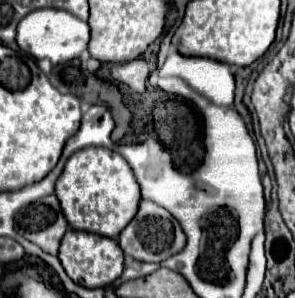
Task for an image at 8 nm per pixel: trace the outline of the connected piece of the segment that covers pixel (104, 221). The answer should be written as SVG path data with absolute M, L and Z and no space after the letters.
M107 148L77 150L65 164L55 182L55 196L73 230L93 232L107 238L117 238L123 226L131 222L139 206L139 184L125 158Z

